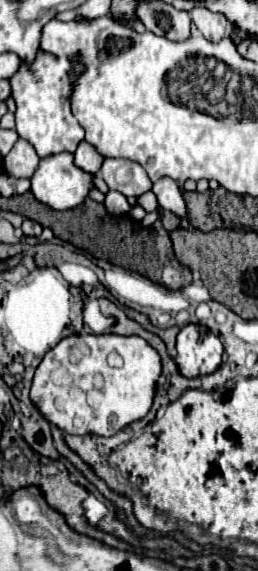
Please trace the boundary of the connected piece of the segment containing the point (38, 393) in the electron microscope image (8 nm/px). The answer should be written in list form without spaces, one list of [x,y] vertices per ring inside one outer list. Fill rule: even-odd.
[[[75,333],[63,337],[51,351],[45,353],[39,367],[33,375],[31,385],[31,401],[41,411],[41,415],[61,431],[71,435],[115,435],[123,427],[133,421],[139,421],[151,409],[155,397],[157,377],[161,375],[161,359],[159,353],[141,337],[123,337],[123,335],[91,335],[91,333]],[[117,353],[121,357],[119,367],[111,367],[107,357]]]

